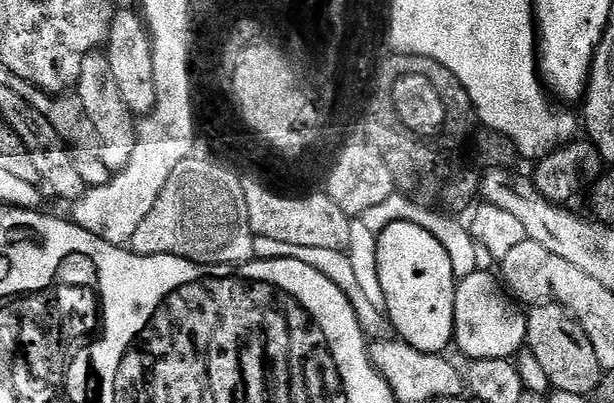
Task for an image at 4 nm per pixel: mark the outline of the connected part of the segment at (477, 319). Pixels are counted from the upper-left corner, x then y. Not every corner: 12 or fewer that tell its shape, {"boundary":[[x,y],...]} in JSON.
{"boundary":[[492,271],[453,294],[455,348],[469,360],[516,357],[526,313]]}

